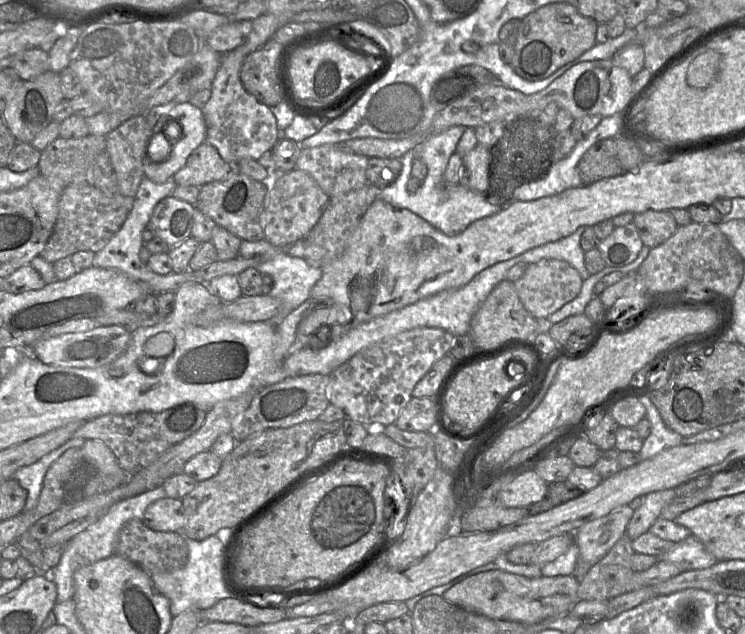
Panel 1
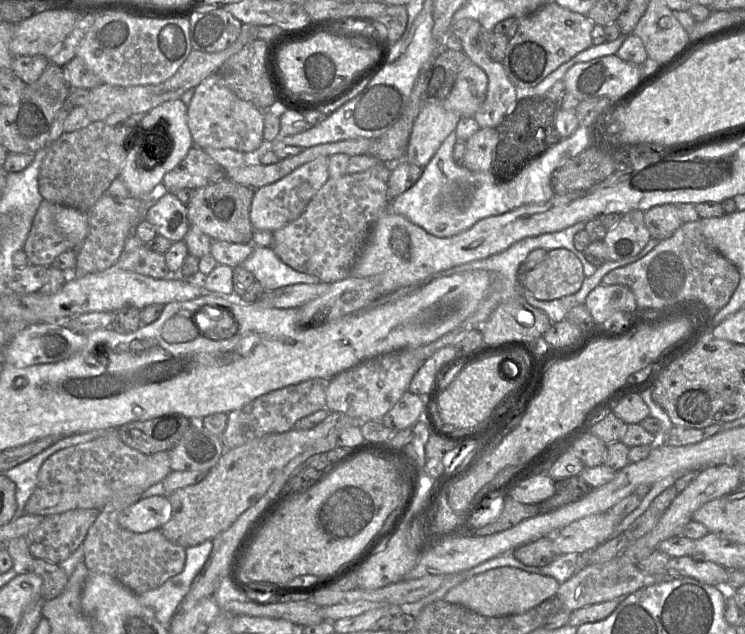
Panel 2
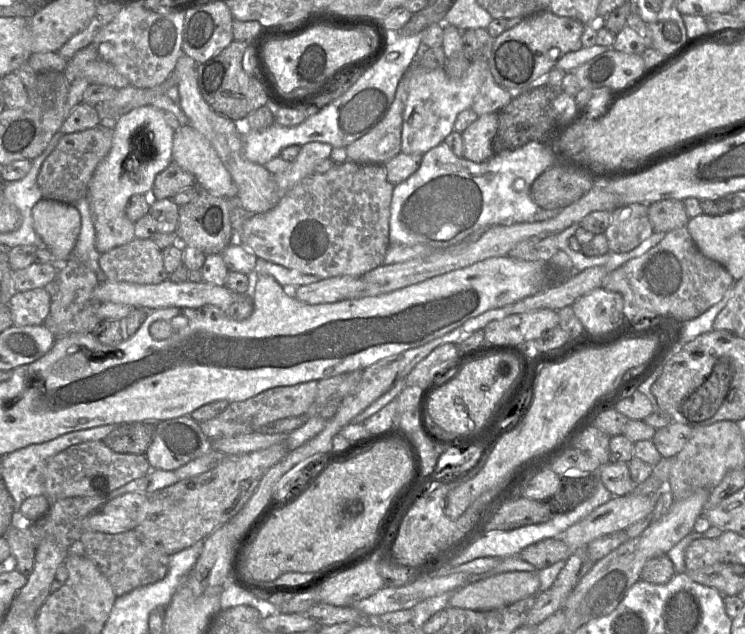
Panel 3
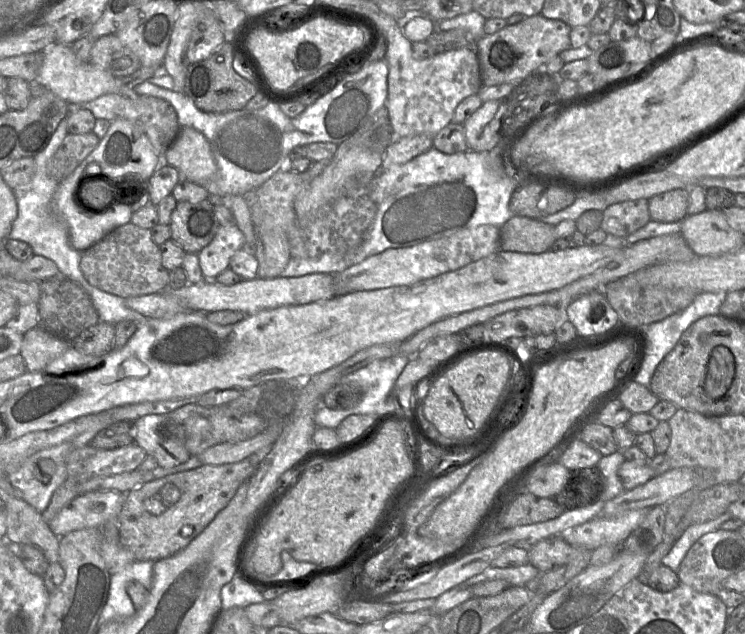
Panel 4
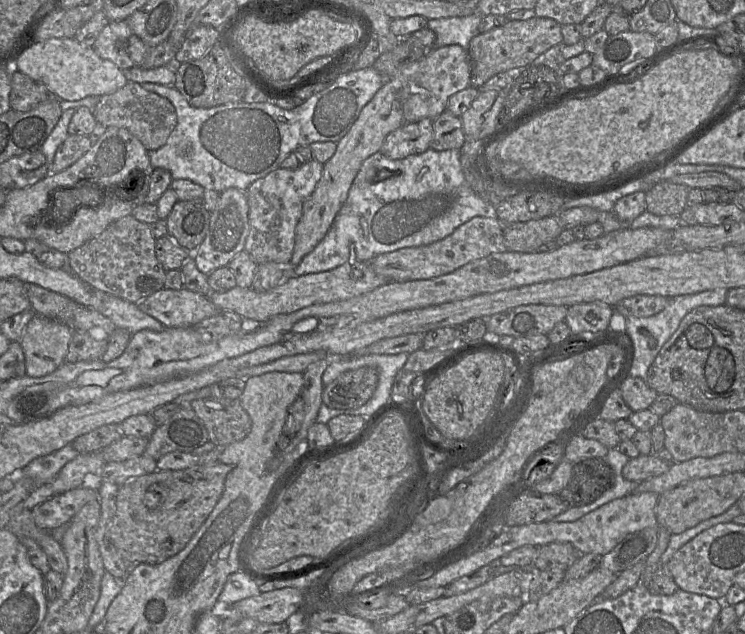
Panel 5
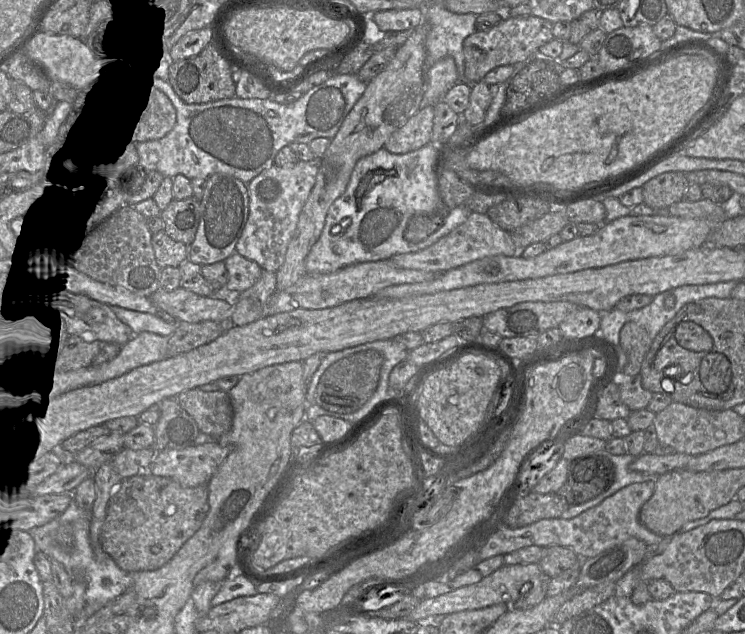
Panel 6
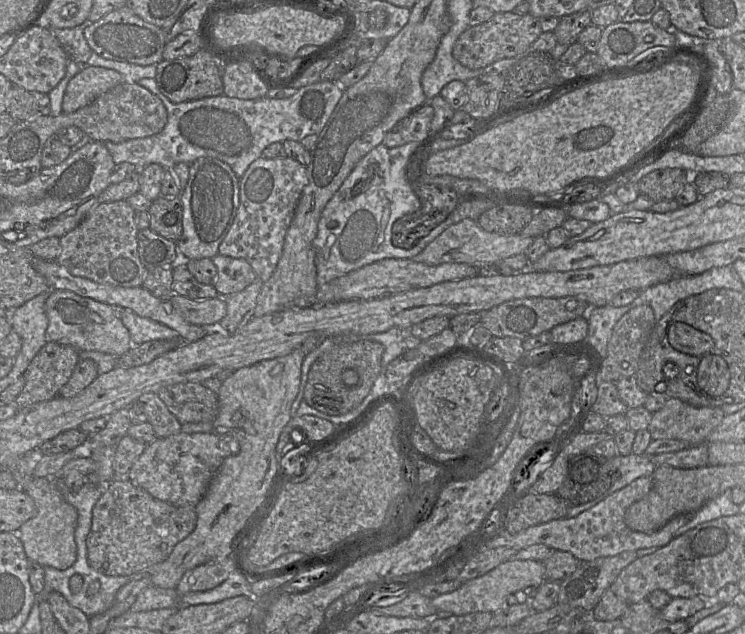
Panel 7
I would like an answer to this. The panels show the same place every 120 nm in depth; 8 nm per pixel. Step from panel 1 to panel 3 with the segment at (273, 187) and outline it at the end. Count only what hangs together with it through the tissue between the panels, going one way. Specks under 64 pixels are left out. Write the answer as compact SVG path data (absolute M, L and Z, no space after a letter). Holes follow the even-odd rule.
M311 142L301 147L297 158L290 163L286 171L273 175L282 196L305 177L317 174L314 167L317 163L330 158L334 148L330 144Z

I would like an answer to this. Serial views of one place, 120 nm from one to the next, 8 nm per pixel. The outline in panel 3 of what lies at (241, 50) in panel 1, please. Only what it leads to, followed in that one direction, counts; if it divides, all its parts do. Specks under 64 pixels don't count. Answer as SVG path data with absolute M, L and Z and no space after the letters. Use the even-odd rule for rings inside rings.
M190 69L178 83L179 105L194 129L200 132L214 147L222 163L229 171L235 182L238 195L237 203L249 214L263 214L272 210L282 198L274 176L259 165L249 161L243 153L240 124L236 121L215 112L201 95L197 82L196 69Z

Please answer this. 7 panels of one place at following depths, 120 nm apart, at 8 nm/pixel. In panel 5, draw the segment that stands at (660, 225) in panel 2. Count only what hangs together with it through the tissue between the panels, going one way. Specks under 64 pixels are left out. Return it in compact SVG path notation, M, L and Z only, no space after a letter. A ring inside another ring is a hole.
M660 181L648 188L646 211L657 216L680 215L687 207L689 187L671 181Z

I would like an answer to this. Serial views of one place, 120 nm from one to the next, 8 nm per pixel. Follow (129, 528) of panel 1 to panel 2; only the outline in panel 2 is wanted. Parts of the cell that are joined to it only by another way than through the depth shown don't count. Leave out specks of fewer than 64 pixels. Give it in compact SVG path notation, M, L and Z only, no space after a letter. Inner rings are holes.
M140 495L113 497L100 509L82 543L90 573L110 575L135 595L162 587L184 569L186 562L186 548L170 542L160 529L135 533L120 526L120 515L140 498Z

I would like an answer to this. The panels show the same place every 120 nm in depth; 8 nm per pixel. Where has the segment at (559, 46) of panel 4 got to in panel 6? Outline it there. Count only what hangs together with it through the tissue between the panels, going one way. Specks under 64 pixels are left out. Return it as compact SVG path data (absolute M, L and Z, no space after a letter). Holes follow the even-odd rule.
M533 15L504 16L499 24L487 31L475 31L463 41L465 82L482 81L491 70L505 65L515 65L537 56L538 49L552 40L553 23Z

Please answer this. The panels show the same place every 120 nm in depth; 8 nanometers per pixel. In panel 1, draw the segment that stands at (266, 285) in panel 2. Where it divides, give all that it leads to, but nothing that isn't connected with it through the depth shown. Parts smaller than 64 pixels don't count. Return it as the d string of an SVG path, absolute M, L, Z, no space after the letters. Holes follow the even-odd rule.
M265 239L258 241L242 241L239 255L246 259L264 258L266 261L260 263L257 269L262 275L269 275L273 280L273 287L268 295L280 301L280 312L272 322L277 327L277 321L283 318L310 298L314 285L322 276L322 269L309 265L303 258L292 257L284 248L276 248Z

